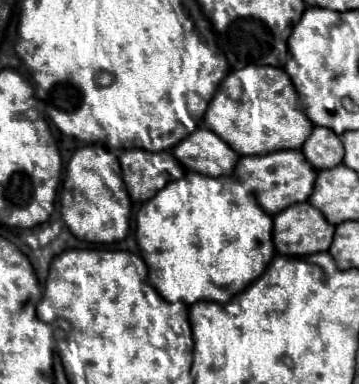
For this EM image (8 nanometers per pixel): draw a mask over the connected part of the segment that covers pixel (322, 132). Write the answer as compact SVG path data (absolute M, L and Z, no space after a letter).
M321 126L313 128L313 132L305 140L301 152L315 170L327 170L327 168L339 166L343 162L341 138L333 130L327 130Z

